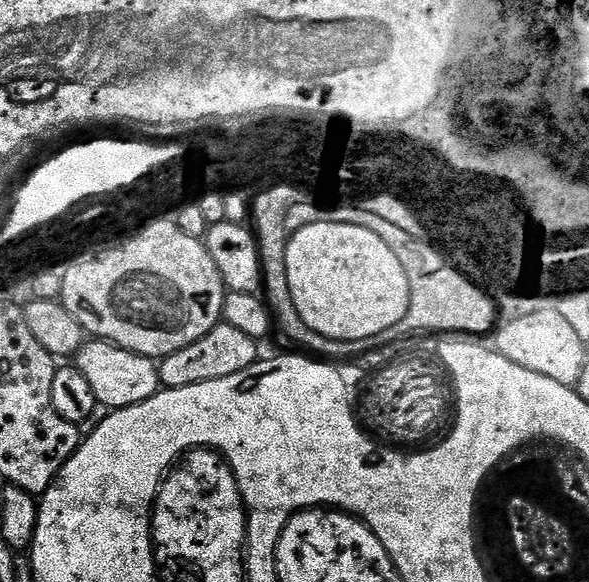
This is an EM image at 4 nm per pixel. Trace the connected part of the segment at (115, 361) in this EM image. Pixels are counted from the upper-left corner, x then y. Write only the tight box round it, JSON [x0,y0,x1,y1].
[77,339,161,410]

